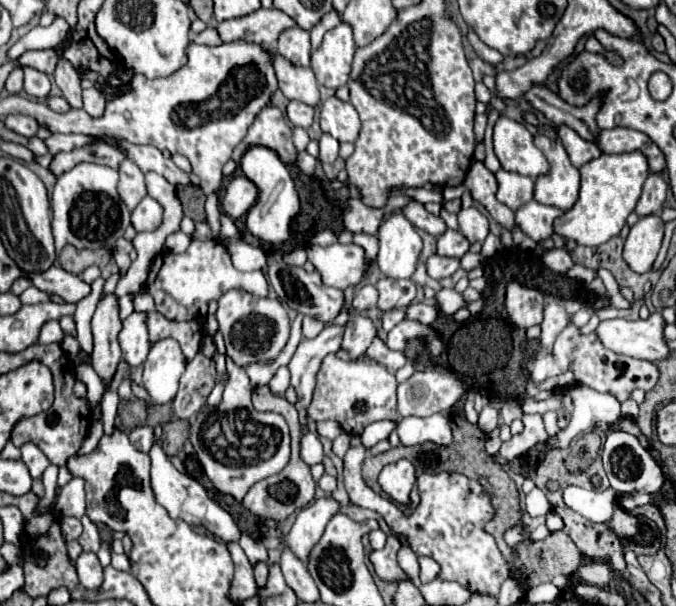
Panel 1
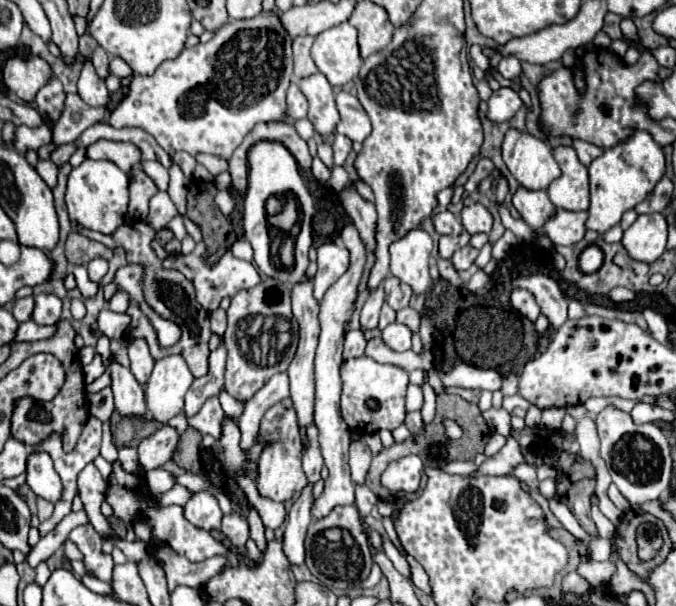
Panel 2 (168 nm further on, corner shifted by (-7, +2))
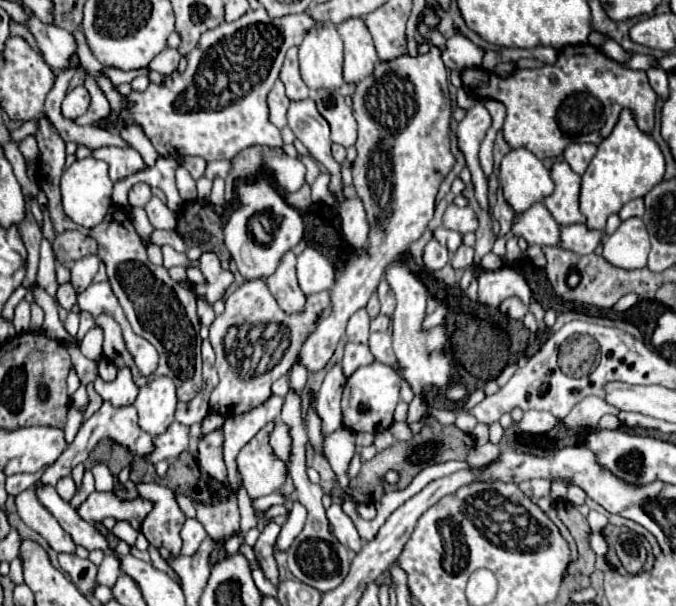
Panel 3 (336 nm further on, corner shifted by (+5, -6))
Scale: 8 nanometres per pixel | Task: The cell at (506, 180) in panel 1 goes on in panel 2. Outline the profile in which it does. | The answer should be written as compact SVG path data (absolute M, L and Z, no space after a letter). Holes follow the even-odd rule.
M520 188L512 198L512 206L532 230L540 230L556 214L556 206L550 202L546 190Z

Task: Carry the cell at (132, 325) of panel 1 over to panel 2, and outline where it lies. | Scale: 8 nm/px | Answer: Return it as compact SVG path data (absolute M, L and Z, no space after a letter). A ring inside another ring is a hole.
M132 340L128 344L128 356L130 356L130 372L134 374L138 384L146 384L154 366L154 360L148 352L148 344L144 344L144 340Z

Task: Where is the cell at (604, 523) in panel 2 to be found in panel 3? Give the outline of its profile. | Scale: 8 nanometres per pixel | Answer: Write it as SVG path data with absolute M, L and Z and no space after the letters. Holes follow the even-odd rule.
M569 479L565 480L564 483L569 487L567 496L569 502L574 504L584 504L586 502L588 496L586 496L586 492L580 486L575 486Z

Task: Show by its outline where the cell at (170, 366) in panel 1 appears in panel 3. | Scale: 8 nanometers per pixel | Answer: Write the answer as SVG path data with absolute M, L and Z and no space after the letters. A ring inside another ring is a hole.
M156 376L140 388L134 402L138 408L138 424L150 436L166 432L174 422L176 408L176 386L168 376Z

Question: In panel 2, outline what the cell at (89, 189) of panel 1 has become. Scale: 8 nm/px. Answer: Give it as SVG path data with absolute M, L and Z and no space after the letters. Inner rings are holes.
M86 158L78 168L74 168L68 176L66 204L72 226L82 224L90 230L98 230L102 234L112 234L120 224L128 222L128 174L122 172L110 160L90 160Z

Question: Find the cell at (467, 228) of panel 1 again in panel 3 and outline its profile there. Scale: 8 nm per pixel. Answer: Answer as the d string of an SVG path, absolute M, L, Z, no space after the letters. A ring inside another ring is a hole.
M450 204L448 210L446 210L446 214L444 214L444 226L450 228L450 230L456 230L460 234L476 232L478 218L476 218L476 212L470 206L458 208L458 206Z

